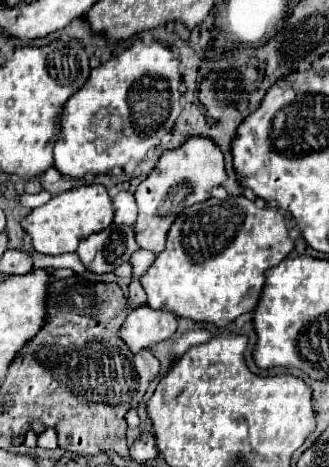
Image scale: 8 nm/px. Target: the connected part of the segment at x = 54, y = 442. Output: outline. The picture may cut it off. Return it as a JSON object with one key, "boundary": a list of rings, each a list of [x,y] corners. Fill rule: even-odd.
{"boundary":[[[46,429],[46,431],[44,431],[44,437],[38,437],[38,447],[44,447],[44,449],[56,449],[56,447],[58,447],[58,435],[56,435],[56,429]]]}

